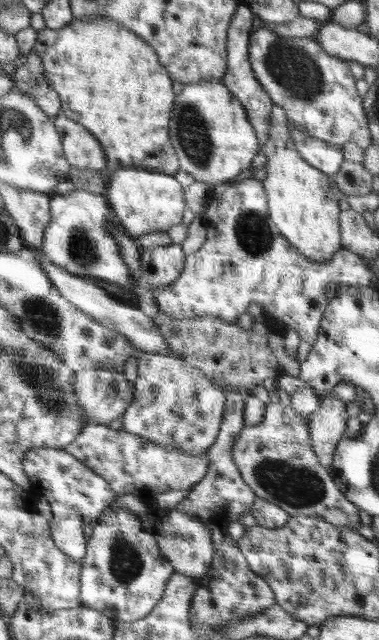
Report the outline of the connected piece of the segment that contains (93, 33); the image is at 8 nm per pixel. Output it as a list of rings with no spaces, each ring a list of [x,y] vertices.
[[[109,17],[75,19],[63,29],[45,27],[36,31],[34,51],[41,58],[49,86],[58,92],[61,114],[83,125],[104,148],[107,166],[104,170],[107,180],[115,170],[121,168],[143,168],[175,176],[180,165],[169,138],[169,123],[175,92],[173,81],[167,69],[158,61],[157,53],[143,38],[131,32]]]

